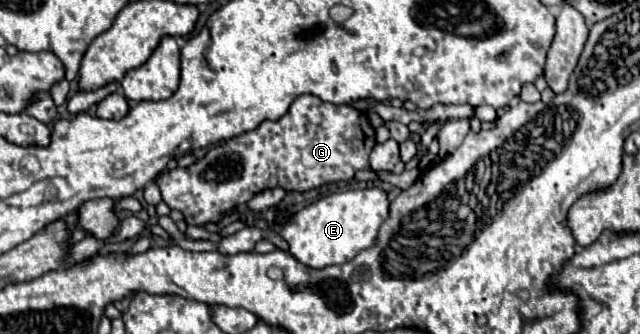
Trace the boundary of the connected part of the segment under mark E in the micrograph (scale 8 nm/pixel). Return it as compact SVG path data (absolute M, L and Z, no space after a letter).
M378 187L350 189L332 193L300 209L286 223L278 223L276 233L288 243L290 255L312 269L340 265L354 259L360 251L378 243L378 229L388 219L388 199Z

